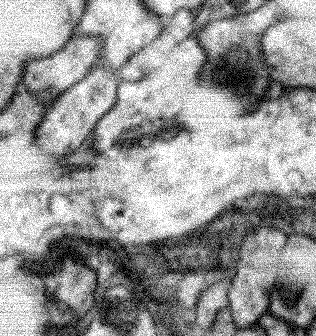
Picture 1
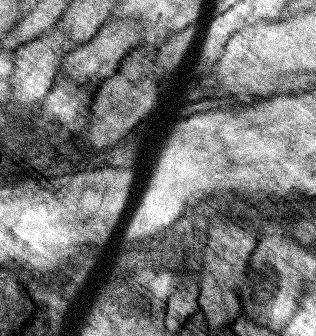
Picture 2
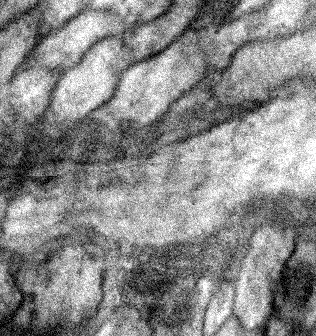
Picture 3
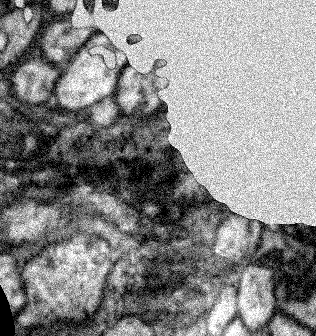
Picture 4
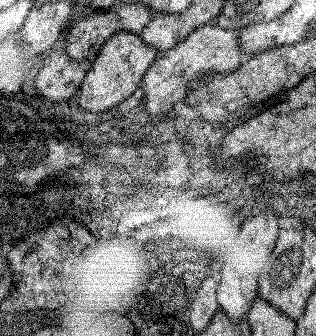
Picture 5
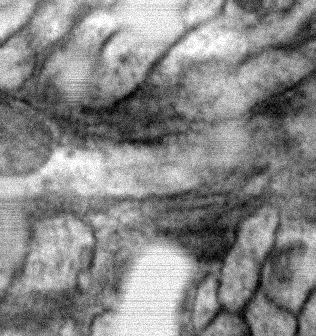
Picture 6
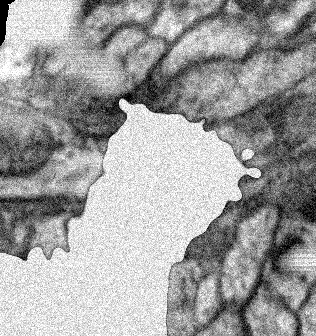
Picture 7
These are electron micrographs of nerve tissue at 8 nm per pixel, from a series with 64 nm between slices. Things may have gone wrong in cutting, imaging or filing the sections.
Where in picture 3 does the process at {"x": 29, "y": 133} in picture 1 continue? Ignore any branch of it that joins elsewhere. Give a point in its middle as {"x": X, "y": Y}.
{"x": 31, "y": 92}

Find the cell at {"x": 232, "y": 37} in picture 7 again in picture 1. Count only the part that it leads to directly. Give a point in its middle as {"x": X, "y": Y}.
{"x": 164, "y": 84}

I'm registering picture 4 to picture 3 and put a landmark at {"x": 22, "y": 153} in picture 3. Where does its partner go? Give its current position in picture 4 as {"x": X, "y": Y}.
{"x": 19, "y": 149}

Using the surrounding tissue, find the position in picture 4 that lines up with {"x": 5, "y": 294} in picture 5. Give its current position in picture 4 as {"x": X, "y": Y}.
{"x": 23, "y": 299}

